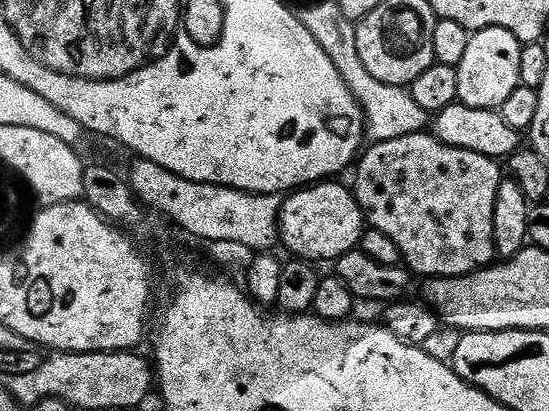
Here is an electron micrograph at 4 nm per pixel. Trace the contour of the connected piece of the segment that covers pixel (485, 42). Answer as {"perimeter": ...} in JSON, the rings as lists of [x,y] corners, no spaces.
{"perimeter":[[[485,28],[476,30],[469,40],[469,49],[461,64],[457,68],[457,92],[459,102],[469,108],[481,108],[482,110],[498,110],[505,100],[509,100],[518,86],[521,85],[521,52],[523,46],[505,28]]]}

